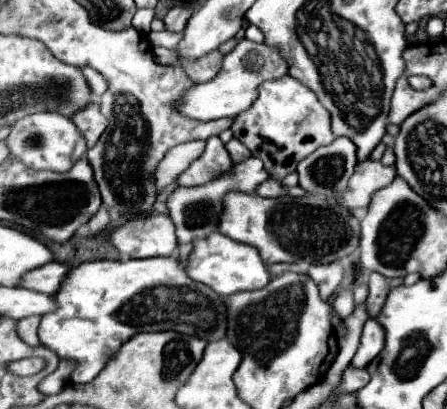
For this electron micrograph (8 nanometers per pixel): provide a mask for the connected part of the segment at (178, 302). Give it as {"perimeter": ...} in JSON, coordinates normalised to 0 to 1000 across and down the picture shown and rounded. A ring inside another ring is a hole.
{"perimeter":[[[396,626],[324,636],[217,636],[163,655],[136,719],[123,719],[128,758],[101,768],[87,831],[136,880],[168,880],[166,939],[204,934],[248,870],[311,812],[391,807],[481,836],[508,822],[508,748],[499,724],[423,680]]]}

